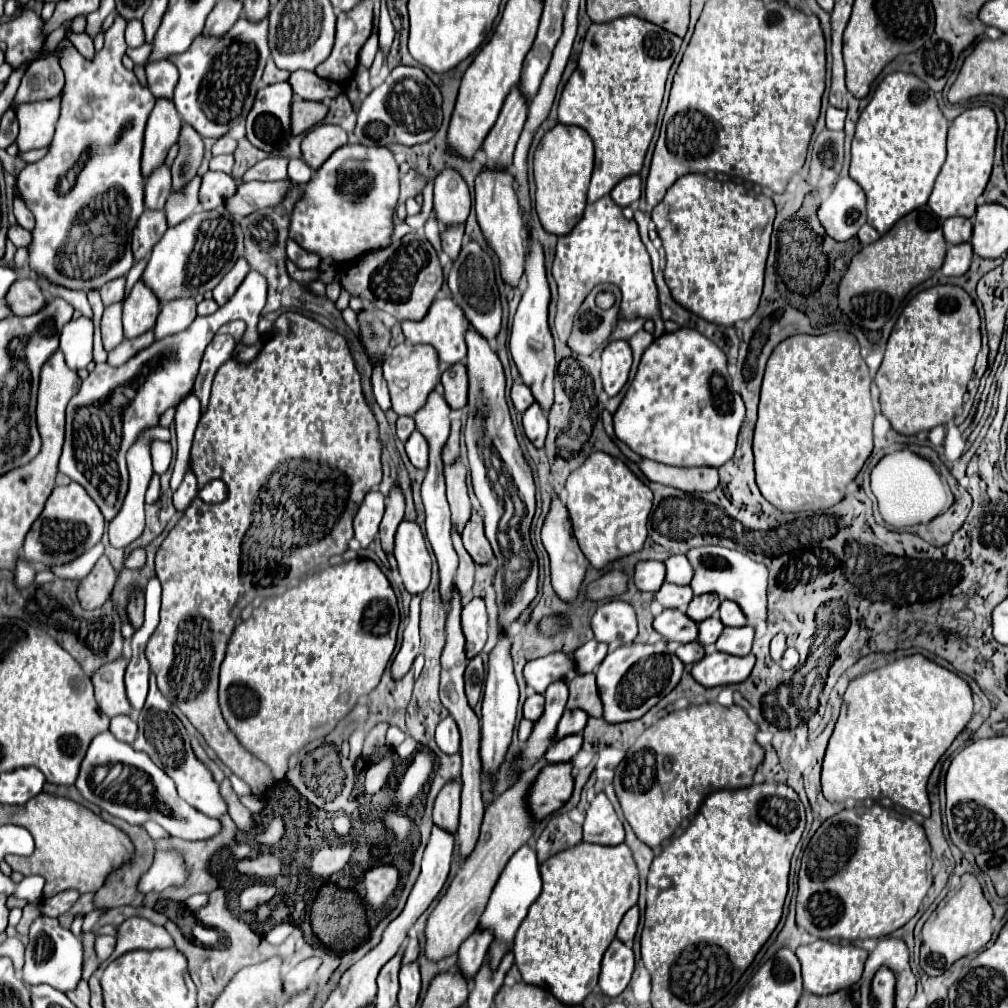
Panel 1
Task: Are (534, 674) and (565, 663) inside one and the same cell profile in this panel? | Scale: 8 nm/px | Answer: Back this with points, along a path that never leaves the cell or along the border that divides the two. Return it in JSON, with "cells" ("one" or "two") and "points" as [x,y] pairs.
{"cells":"one","points":[[555,669]]}

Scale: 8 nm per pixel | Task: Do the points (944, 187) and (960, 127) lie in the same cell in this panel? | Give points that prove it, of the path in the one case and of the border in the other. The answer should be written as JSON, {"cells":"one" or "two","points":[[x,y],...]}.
{"cells":"one","points":[[955,173],[961,164]]}

